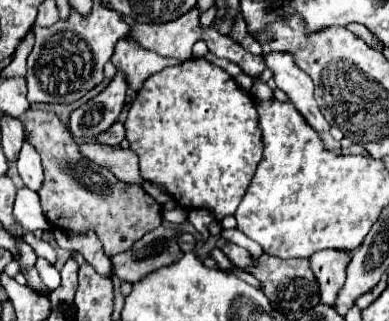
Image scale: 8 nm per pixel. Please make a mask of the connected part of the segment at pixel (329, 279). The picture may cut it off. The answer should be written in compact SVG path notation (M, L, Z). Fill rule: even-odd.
M323 249L309 257L313 275L319 285L319 299L325 305L335 305L337 293L341 291L345 277L347 277L347 265L351 261L351 251L347 249Z

